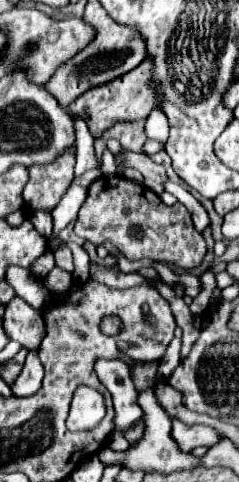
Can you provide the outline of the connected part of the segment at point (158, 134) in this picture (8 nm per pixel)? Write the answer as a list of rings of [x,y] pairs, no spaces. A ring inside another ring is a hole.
[[[153,110],[147,116],[147,138],[165,142],[167,136],[169,136],[169,124],[167,124],[165,112],[163,110]]]

